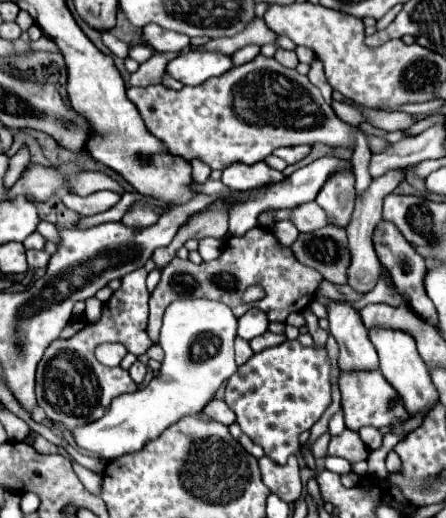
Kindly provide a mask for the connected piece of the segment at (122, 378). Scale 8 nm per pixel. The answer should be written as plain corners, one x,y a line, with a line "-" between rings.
139,268
127,274
121,282
121,288
113,292
109,302
103,304
103,316
97,324
87,324
81,332
77,332
69,340
55,340
45,350
39,366
37,366
37,402
47,412
51,422
63,424
69,432
79,428
81,424
91,424
99,420
107,410
113,398
135,392
139,386
131,380
129,372
123,368
107,368
97,362
93,350
101,342
121,342
125,348
135,355
143,355
153,346
147,334
147,318
149,318
149,294
145,286
147,272

